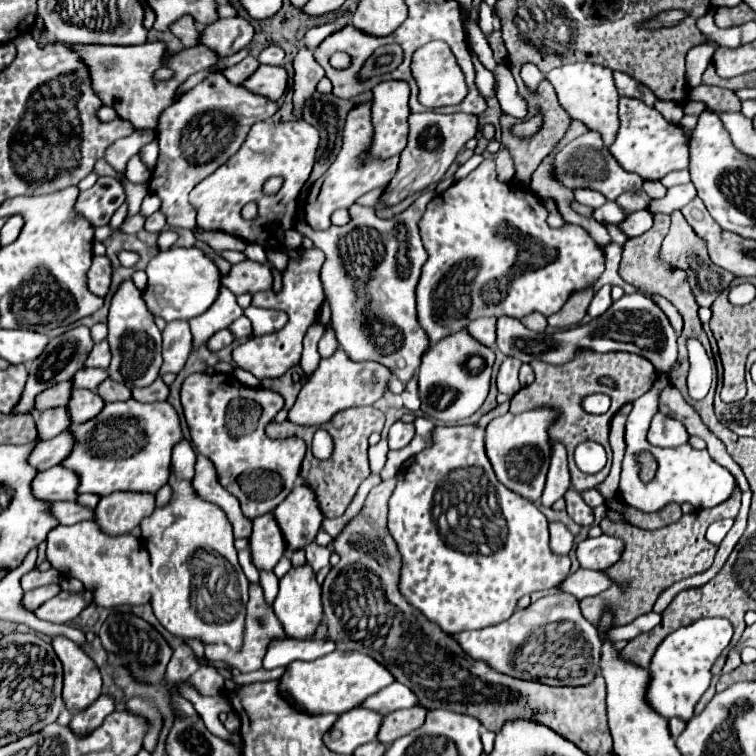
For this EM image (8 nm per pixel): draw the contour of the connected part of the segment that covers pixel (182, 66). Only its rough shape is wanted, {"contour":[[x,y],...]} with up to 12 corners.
{"contour":[[162,42],[74,46],[90,68],[92,88],[137,130],[158,114],[194,74],[176,58],[160,62],[174,78],[154,82]]}

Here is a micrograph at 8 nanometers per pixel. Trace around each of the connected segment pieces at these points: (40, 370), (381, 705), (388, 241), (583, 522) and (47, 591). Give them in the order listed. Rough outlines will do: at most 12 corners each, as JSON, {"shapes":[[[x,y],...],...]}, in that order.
{"shapes":[[[90,328],[52,338],[30,364],[14,412],[32,412],[34,396],[70,380],[94,346]],[[400,682],[376,692],[360,704],[386,716],[412,708],[418,700]],[[424,192],[390,220],[304,230],[340,348],[414,376]],[[570,488],[564,494],[566,512],[576,524],[592,524],[592,508]],[[58,584],[24,592],[22,608],[36,610],[60,592]]]}

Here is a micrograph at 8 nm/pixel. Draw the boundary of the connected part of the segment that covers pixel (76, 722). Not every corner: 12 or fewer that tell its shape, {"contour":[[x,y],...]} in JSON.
{"contour":[[102,694],[90,708],[72,716],[68,726],[76,736],[88,736],[114,710]]}

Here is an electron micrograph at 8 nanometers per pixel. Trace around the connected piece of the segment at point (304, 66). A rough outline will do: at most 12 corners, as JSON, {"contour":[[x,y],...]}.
{"contour":[[300,48],[294,58],[292,104],[302,118],[306,100],[324,78],[312,50]]}

